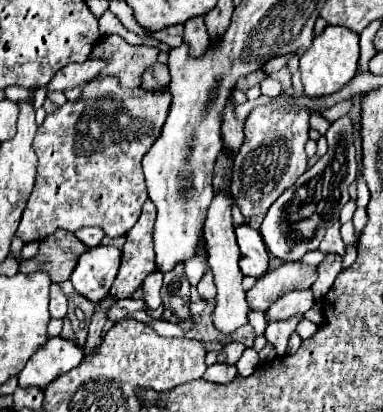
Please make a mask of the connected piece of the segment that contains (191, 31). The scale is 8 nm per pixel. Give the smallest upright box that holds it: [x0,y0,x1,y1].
[184,18,210,58]

